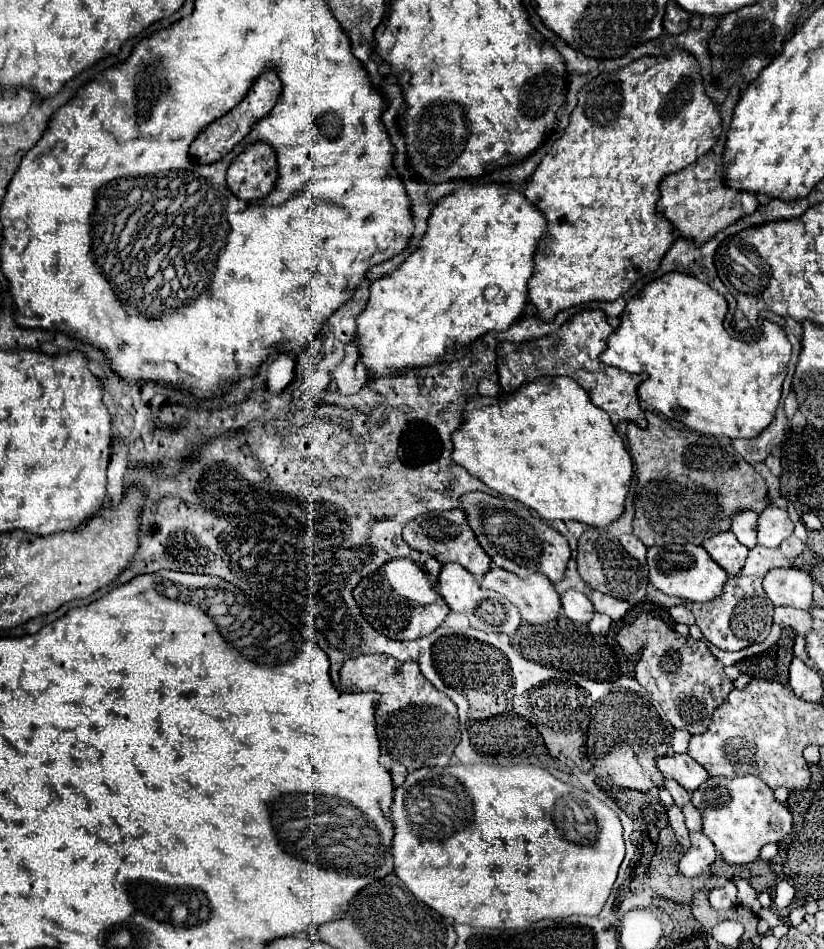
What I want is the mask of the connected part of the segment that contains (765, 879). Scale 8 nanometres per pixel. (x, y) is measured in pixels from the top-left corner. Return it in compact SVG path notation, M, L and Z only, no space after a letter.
M757 860L747 866L739 866L735 870L735 878L745 878L757 892L765 892L777 884L777 876L771 872L769 862Z

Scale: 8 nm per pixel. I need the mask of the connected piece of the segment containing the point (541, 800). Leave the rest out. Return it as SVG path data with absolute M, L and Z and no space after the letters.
M459 764L447 768L419 768L407 776L407 780L395 788L393 808L393 844L391 854L395 860L395 874L403 880L403 884L429 908L439 912L441 916L453 918L455 922L469 924L469 926L483 926L483 928L523 928L525 924L539 922L545 918L565 918L573 914L595 916L601 912L607 896L611 894L611 886L617 878L617 870L625 858L625 844L623 844L623 828L617 814L607 808L601 800L591 796L581 788L571 788L551 776L547 770L539 766L489 766L489 764Z

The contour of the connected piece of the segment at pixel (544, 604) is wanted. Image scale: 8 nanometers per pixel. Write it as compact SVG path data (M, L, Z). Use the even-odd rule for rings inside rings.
M493 566L481 578L481 586L495 590L513 602L519 608L521 618L529 624L547 624L555 620L561 610L559 594L543 574L531 574L523 580L517 574Z

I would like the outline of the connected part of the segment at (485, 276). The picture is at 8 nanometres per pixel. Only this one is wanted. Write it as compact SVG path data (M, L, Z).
M491 182L485 186L463 184L459 190L443 196L433 206L433 212L427 220L427 232L421 238L417 252L413 252L403 264L399 264L399 268L393 274L377 278L371 284L371 296L369 296L367 308L357 318L359 352L363 356L367 370L373 372L375 376L383 376L387 372L399 372L399 370L407 370L407 368L415 368L415 366L429 366L435 362L451 362L451 360L463 356L463 346L471 344L481 334L485 334L489 330L505 332L521 316L521 312L527 304L527 290L529 290L527 284L533 276L533 256L537 252L537 244L541 244L543 238L545 238L545 214L539 208L533 208L533 204L529 204L529 200L525 200L525 194L521 192L521 186L517 186L517 184L509 184L509 182Z

